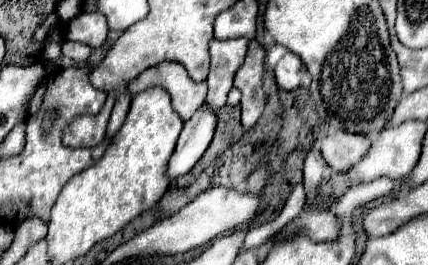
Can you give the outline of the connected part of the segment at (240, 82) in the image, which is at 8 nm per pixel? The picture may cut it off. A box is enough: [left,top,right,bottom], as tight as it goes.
[234,39,266,131]

